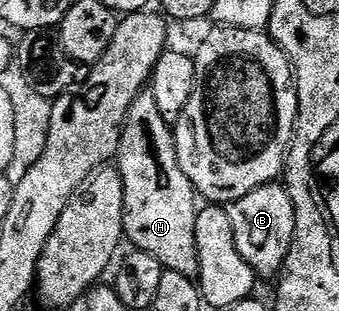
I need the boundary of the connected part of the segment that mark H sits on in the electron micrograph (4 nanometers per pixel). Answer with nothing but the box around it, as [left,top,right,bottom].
[116,91,200,278]

